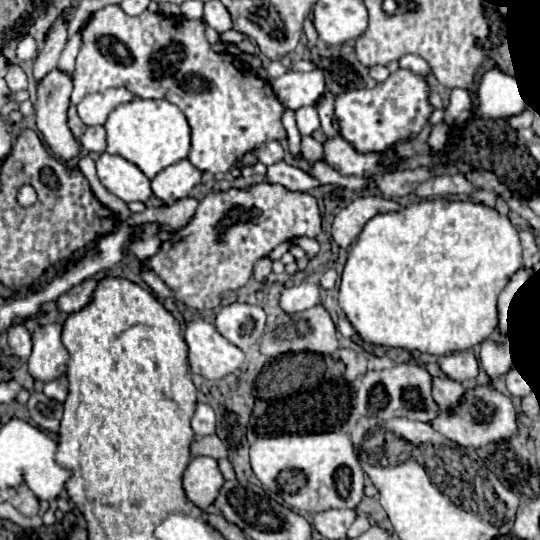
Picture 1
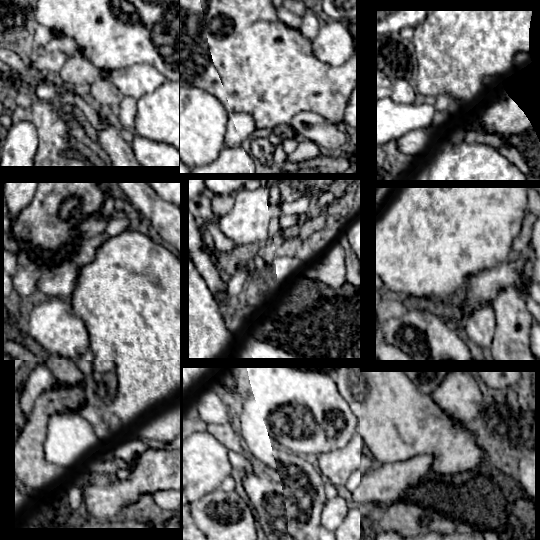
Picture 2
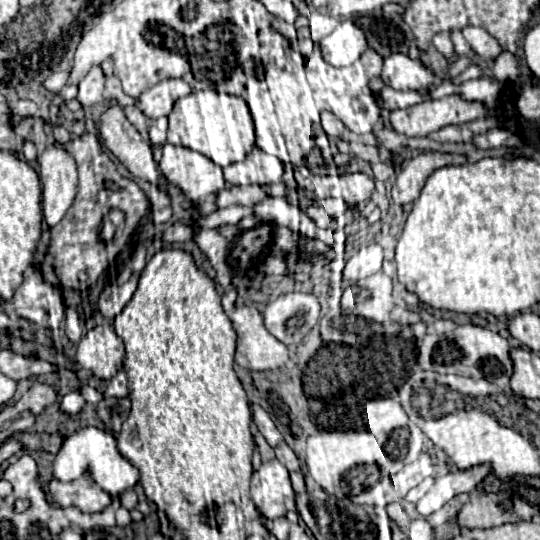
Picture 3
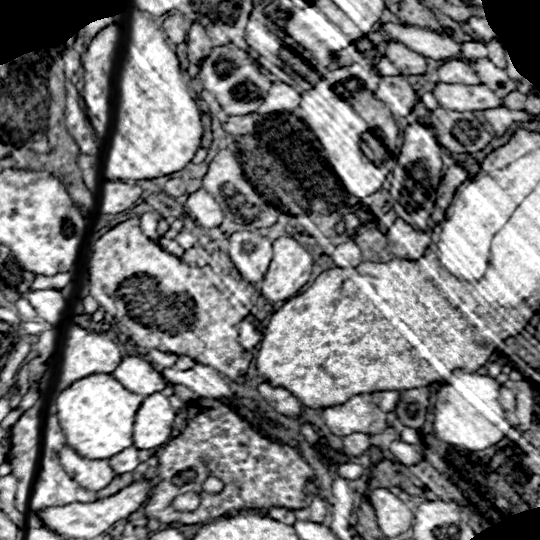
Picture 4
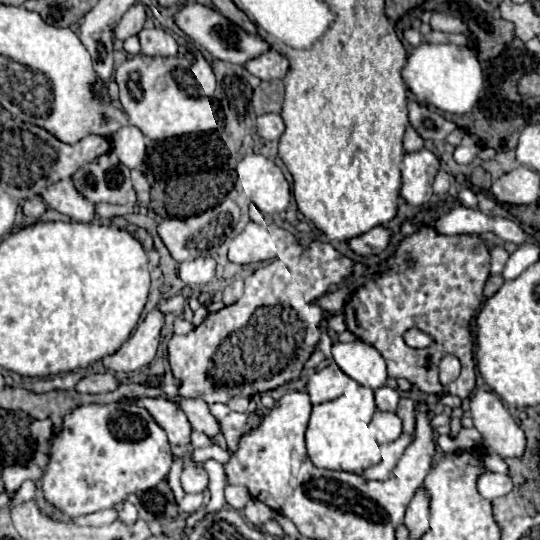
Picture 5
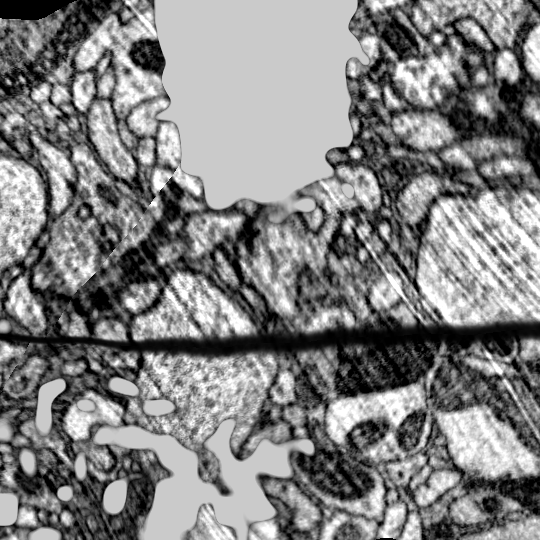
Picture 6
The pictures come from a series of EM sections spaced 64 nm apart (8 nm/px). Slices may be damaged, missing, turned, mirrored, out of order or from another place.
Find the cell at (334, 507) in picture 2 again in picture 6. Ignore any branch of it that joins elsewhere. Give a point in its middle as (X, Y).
(396, 514)

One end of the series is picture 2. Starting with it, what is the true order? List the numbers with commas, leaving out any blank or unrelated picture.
2, 3, 6, 1, 4, 5

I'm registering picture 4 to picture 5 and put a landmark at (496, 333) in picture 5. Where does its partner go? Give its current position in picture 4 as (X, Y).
(242, 530)

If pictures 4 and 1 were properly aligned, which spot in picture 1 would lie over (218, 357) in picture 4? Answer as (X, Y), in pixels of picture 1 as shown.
(159, 260)

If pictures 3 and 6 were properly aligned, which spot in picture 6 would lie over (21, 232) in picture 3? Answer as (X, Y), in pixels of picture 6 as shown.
(21, 230)

